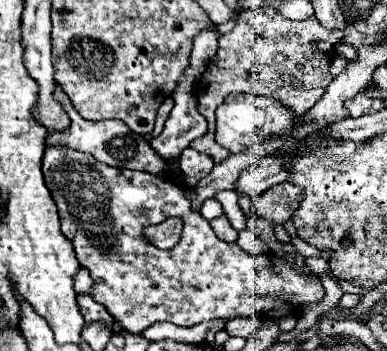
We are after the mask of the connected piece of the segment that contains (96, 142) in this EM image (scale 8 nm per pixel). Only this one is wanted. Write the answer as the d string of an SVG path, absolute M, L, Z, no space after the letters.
M56 84L54 90L54 100L62 106L62 110L68 114L70 118L70 126L64 130L48 130L48 138L46 138L46 146L66 146L78 152L86 152L92 154L94 158L98 158L100 162L108 164L108 166L116 166L116 168L128 168L128 170L146 170L152 174L168 174L168 166L166 162L150 148L150 144L134 134L122 120L102 120L102 122L92 122L92 120L84 120L76 108L72 106L70 98L66 96L66 92L60 88L60 84Z

